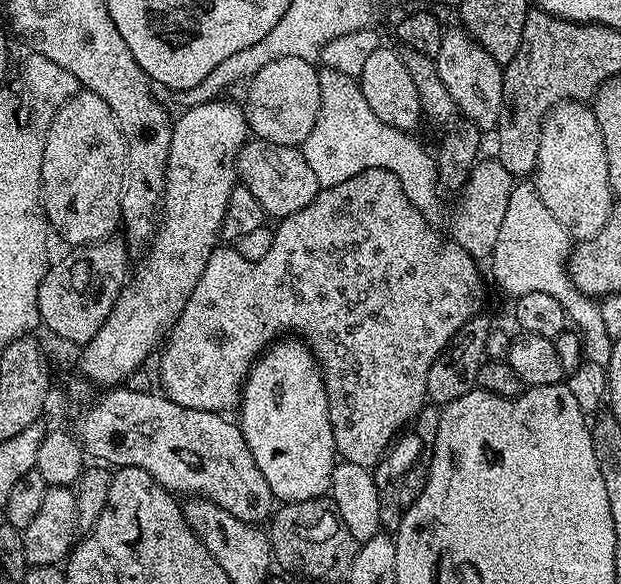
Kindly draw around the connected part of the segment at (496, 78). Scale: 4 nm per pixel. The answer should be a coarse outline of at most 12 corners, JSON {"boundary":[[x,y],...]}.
{"boundary":[[458,26],[436,63],[459,113],[497,129],[503,65]]}

